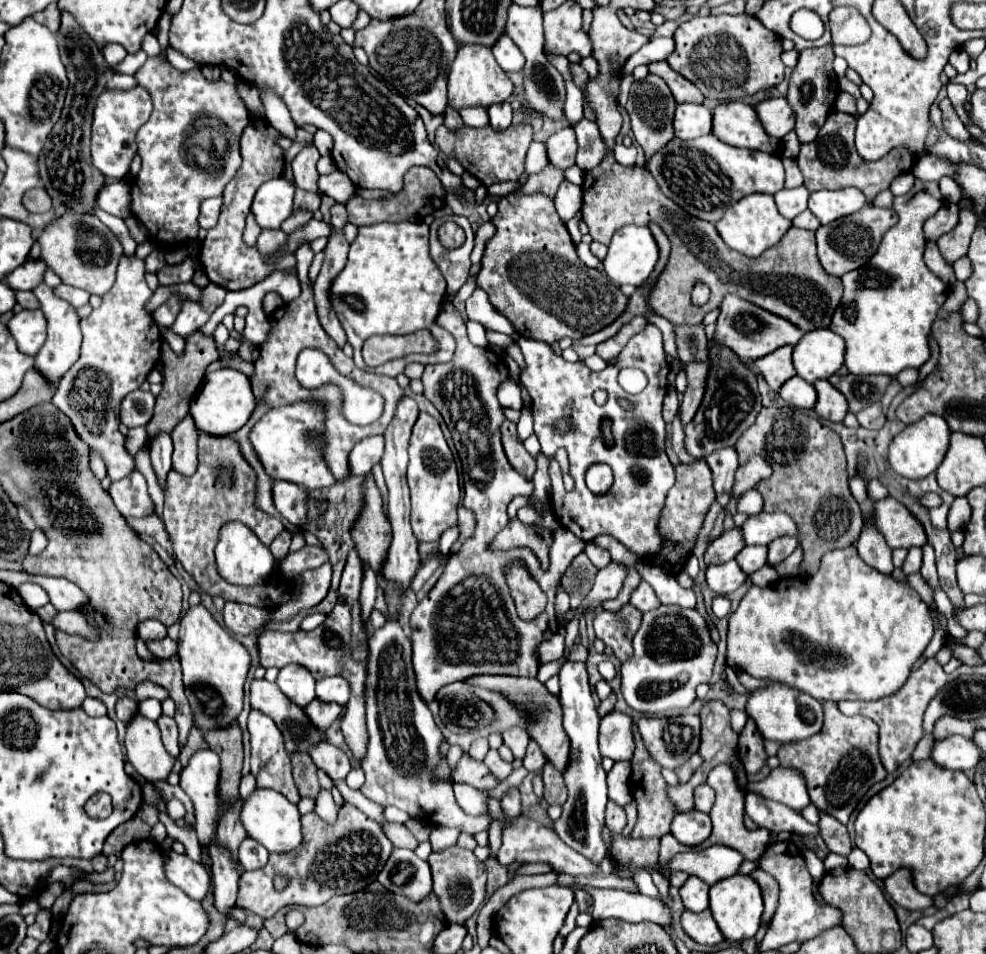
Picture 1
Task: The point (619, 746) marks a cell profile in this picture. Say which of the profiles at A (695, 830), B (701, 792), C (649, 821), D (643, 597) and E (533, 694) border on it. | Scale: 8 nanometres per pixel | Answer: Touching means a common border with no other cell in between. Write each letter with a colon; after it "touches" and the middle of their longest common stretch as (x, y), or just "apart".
A: apart
B: apart
C: touches (633, 742)
D: apart
E: apart

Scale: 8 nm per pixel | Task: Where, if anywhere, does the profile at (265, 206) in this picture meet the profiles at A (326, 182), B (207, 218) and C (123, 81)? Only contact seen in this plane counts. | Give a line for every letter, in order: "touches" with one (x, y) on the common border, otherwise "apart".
A: apart
B: apart
C: apart

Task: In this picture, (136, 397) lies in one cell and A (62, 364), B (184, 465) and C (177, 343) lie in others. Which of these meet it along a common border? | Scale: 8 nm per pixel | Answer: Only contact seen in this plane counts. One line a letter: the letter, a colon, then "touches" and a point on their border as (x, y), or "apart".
A: apart
B: apart
C: apart

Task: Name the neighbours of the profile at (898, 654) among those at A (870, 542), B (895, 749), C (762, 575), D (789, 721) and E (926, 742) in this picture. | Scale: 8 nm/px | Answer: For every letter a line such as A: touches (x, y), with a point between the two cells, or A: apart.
A: touches (867, 563)
B: touches (876, 698)
C: touches (764, 586)
D: touches (798, 690)
E: apart

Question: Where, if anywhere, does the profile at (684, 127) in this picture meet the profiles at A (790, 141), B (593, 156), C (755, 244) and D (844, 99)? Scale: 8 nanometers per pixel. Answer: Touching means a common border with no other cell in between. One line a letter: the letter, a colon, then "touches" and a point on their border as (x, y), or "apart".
A: apart
B: apart
C: apart
D: apart

